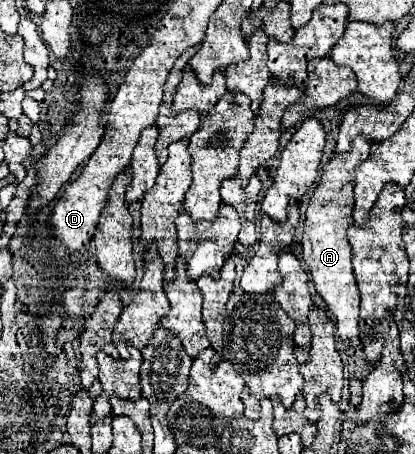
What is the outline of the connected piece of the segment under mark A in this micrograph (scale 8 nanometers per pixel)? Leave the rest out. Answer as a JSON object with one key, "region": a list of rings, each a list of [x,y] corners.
{"region":[[[358,136],[352,142],[352,152],[344,156],[334,156],[322,170],[318,188],[314,190],[304,222],[304,236],[302,236],[302,256],[306,260],[308,272],[312,276],[316,292],[324,298],[328,310],[336,320],[336,328],[342,340],[358,338],[358,320],[360,320],[360,294],[358,284],[352,272],[352,252],[348,244],[348,228],[352,224],[352,210],[354,210],[354,170],[370,156],[370,142],[364,136]]]}

